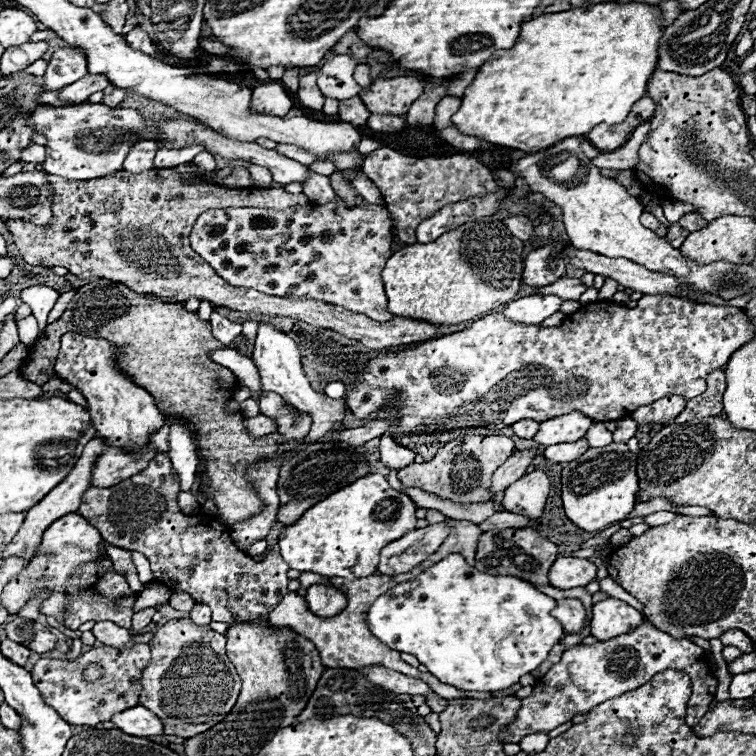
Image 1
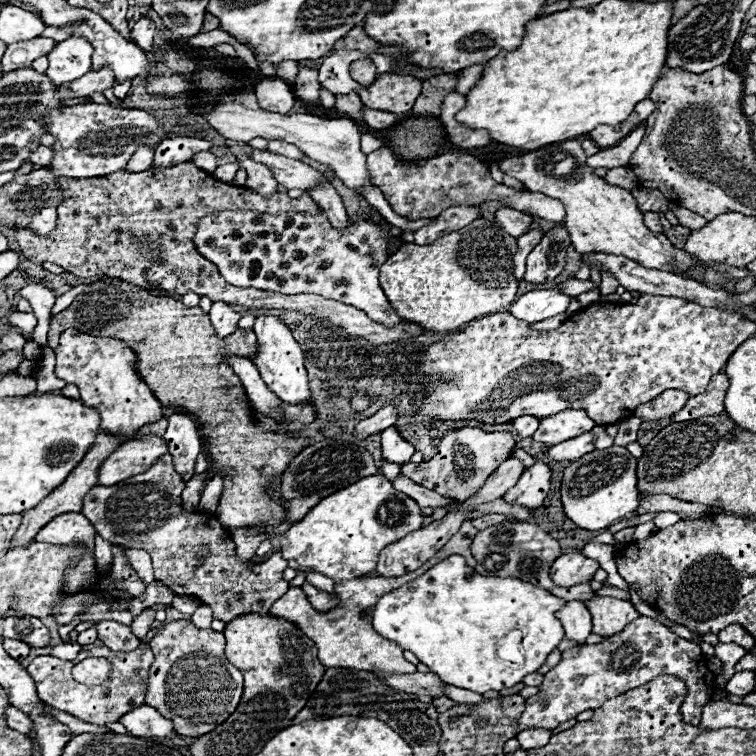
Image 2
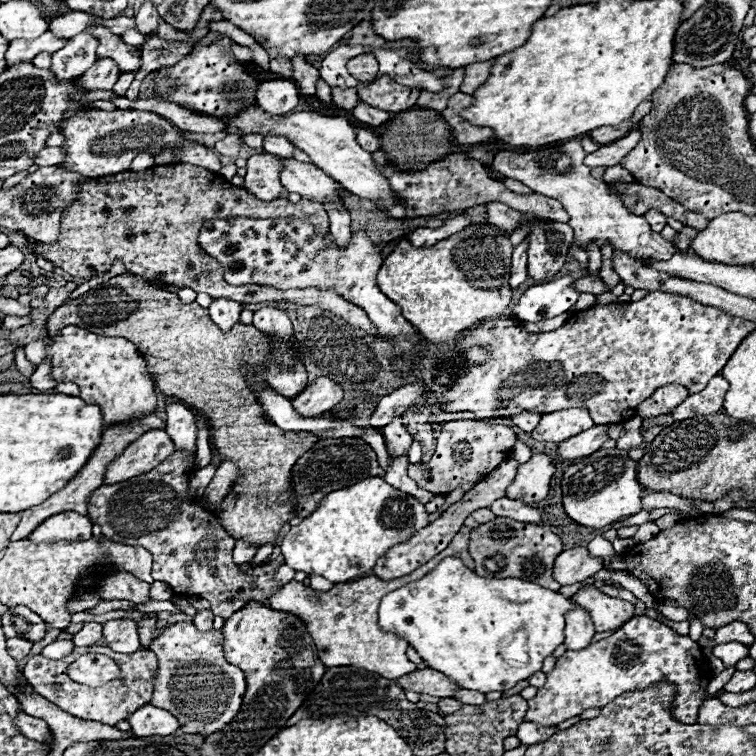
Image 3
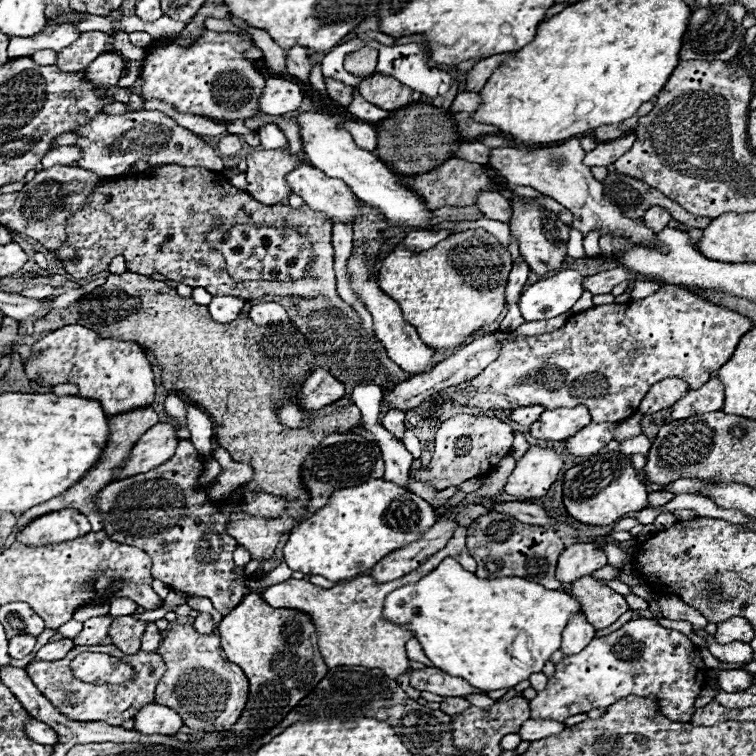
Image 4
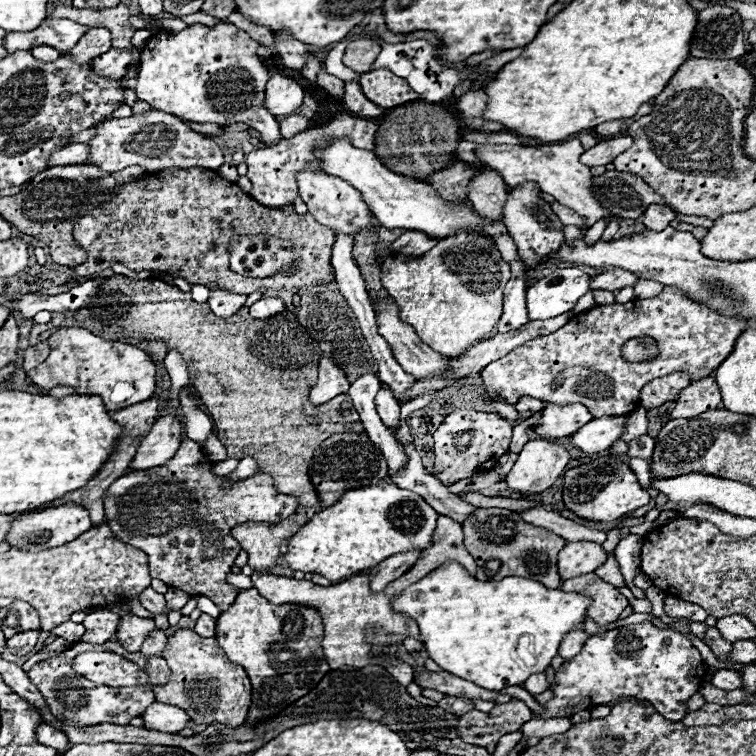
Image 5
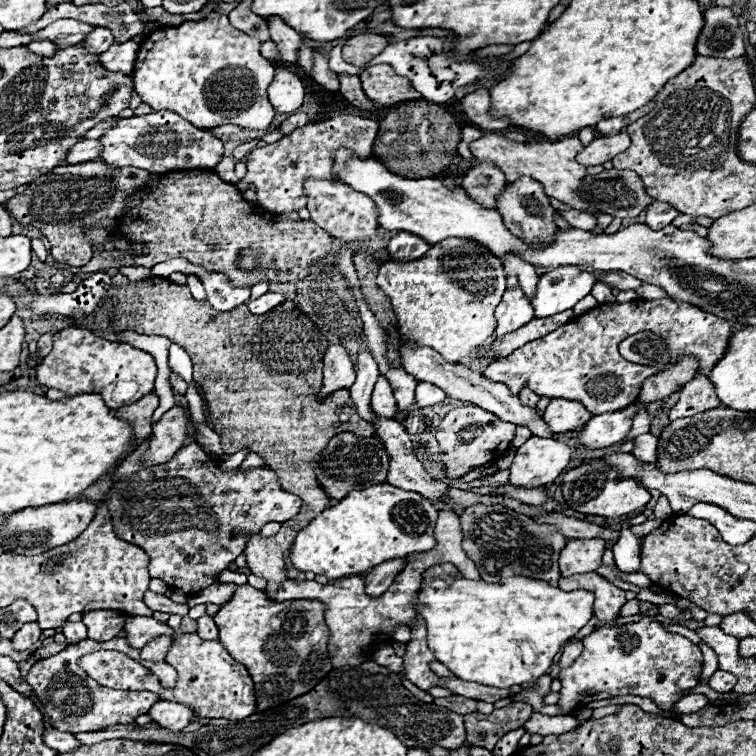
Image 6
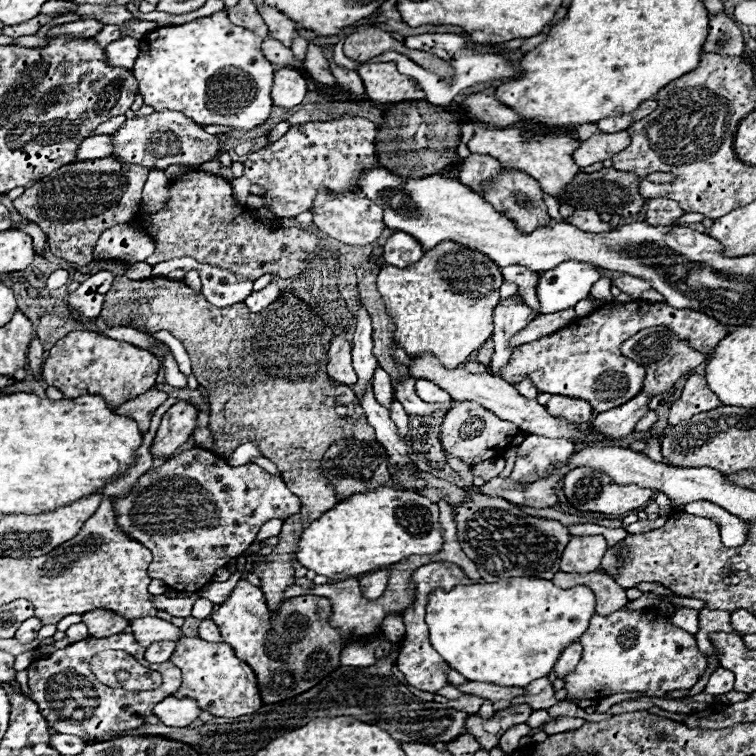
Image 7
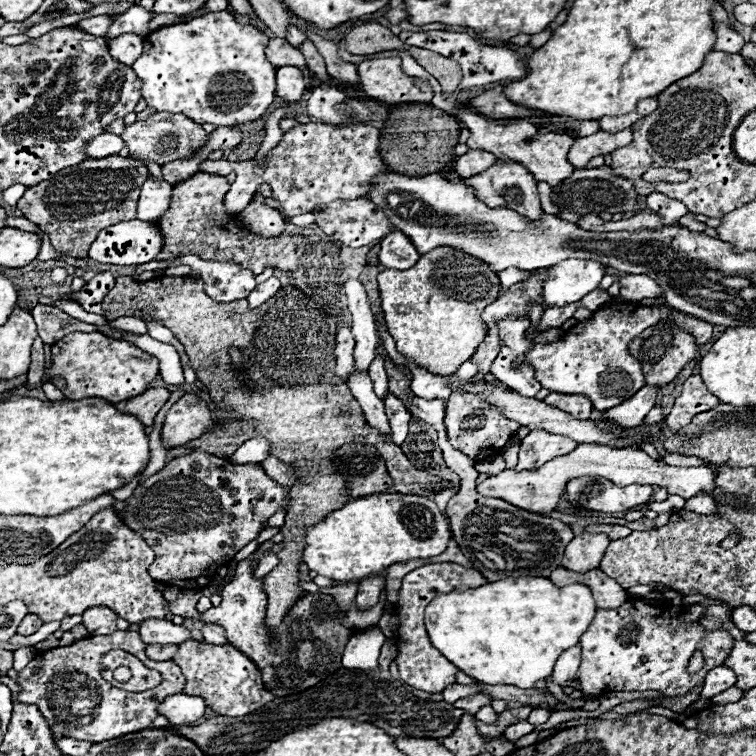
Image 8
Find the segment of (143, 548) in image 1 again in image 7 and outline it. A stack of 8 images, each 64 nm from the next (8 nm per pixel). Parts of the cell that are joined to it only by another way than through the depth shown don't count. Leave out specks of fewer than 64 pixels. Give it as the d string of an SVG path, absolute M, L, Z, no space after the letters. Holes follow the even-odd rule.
M190 448L190 450L184 450L184 452L180 452L178 456L170 458L168 462L164 462L162 466L144 472L144 474L138 478L138 482L132 486L130 494L128 494L126 498L114 498L112 504L114 504L114 514L116 514L116 520L118 520L118 526L122 528L122 532L126 532L128 538L132 538L132 540L144 544L144 546L152 552L154 560L152 560L152 564L148 566L148 576L150 576L150 578L158 578L158 580L162 580L164 584L168 584L168 586L172 586L174 590L180 590L180 592L198 592L200 588L204 588L206 584L210 584L212 578L214 578L214 572L216 572L218 568L224 568L226 564L230 564L232 558L240 556L240 554L254 542L254 538L256 538L256 534L258 534L258 530L260 530L260 526L262 526L264 522L268 522L268 520L272 520L272 518L286 520L286 518L294 516L294 512L300 510L300 500L298 500L298 496L294 496L294 494L286 488L286 484L282 482L280 476L274 476L274 474L262 470L262 468L256 466L256 464L244 464L244 466L236 466L236 468L234 468L234 466L228 466L222 458L214 456L212 452L208 452L208 450L204 450L204 448Z

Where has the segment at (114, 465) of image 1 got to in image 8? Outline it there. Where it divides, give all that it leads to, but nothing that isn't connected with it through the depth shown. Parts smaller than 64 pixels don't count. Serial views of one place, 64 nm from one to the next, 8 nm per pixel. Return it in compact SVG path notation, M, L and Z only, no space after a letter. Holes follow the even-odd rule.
M184 394L166 414L162 426L162 446L166 450L184 446L190 440L200 438L214 426L212 412L206 402L198 400L194 394Z

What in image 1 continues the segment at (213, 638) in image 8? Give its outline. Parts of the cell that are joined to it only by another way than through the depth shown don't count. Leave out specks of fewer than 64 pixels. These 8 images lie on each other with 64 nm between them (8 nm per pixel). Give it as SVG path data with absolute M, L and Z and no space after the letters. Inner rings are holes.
M194 604L190 612L190 620L198 626L208 626L210 624L210 608L206 604Z

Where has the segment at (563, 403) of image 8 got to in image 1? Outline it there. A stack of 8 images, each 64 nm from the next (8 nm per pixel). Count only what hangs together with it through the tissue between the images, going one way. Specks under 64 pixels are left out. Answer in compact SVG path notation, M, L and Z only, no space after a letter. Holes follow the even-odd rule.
M570 412L564 416L556 416L550 420L540 422L540 430L534 436L534 442L540 446L552 446L552 444L564 444L564 442L574 442L580 440L592 420L580 412Z

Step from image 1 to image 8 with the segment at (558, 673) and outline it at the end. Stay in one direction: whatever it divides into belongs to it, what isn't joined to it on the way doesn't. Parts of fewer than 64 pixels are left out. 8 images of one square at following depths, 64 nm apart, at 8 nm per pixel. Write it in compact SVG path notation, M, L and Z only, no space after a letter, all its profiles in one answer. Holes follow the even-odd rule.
M628 598L620 608L598 610L590 628L582 634L582 664L576 684L586 696L632 690L654 690L662 696L684 696L704 680L710 668L716 668L728 658L732 642L734 640L726 630L706 632L700 624L686 626L678 620L678 610L666 602L650 606L634 598L630 604ZM696 650L702 650L704 666L690 674L686 668Z

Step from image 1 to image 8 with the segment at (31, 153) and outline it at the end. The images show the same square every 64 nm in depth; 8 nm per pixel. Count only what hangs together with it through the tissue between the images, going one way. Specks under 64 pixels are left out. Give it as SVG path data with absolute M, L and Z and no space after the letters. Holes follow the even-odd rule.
M102 132L98 136L94 136L94 140L90 140L90 144L86 144L86 156L88 158L106 158L106 156L114 156L124 148L124 142L118 134L110 134L110 132Z

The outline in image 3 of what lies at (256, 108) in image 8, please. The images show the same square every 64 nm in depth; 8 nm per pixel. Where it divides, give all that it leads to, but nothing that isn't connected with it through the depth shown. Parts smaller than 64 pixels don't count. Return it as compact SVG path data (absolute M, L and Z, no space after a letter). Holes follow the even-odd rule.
M222 38L210 46L196 44L194 50L188 56L184 56L184 60L180 60L176 66L156 70L158 76L154 80L154 90L162 98L176 102L178 106L192 110L192 112L200 112L208 116L238 114L242 108L254 102L254 94L260 82L254 80L244 70L244 66L228 52L228 46L232 44L234 42L230 38ZM264 136L264 152L272 152L274 156L282 158L294 158L294 144L282 136Z

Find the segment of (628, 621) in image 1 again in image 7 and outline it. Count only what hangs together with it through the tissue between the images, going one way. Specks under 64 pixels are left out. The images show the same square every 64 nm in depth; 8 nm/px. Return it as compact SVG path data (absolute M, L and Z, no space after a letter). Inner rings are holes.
M558 572L552 580L558 588L572 588L572 586L588 586L596 594L596 614L608 616L618 608L628 604L626 590L612 580L612 576L604 572L588 572L588 574L566 574Z

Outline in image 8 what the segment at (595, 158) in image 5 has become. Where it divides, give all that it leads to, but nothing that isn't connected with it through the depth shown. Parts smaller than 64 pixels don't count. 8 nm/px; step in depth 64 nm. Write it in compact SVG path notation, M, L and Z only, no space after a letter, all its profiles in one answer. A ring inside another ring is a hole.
M630 128L624 132L596 132L592 136L576 138L574 146L568 152L568 162L574 164L574 168L584 168L592 158L596 156L608 156L618 148L624 148L626 144L632 142L632 132Z

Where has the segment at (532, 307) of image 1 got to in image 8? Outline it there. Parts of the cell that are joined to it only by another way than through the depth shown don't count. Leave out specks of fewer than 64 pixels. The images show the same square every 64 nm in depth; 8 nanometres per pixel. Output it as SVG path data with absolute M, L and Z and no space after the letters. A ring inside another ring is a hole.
M562 260L554 264L554 268L546 270L546 284L542 284L542 298L546 300L546 308L562 308L566 304L574 304L582 300L588 292L596 290L600 280L604 278L604 268L600 262L594 260Z

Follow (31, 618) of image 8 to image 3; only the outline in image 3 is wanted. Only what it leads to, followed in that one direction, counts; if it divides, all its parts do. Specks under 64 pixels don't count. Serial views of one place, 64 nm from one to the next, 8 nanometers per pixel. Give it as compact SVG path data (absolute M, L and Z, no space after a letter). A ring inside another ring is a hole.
M8 638L8 640L6 640L6 648L8 648L8 652L10 652L12 658L22 660L24 656L30 654L32 644L30 644L28 640L24 640L24 638Z

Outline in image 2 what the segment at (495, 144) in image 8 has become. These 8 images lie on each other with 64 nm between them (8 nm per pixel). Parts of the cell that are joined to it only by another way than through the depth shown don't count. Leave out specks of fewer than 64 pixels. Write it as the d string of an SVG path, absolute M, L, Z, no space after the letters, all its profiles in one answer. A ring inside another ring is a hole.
M566 140L560 144L544 146L540 150L528 152L524 156L516 158L504 158L500 162L500 170L508 176L518 178L526 190L530 192L542 192L550 198L556 198L566 208L566 220L564 226L568 228L572 246L580 254L588 252L602 252L602 254L618 254L626 256L646 268L658 268L658 270L670 270L678 268L678 276L694 264L694 258L686 254L684 250L678 250L670 244L670 240L664 234L656 234L644 226L642 212L636 206L636 200L630 196L630 190L624 190L620 186L608 184L604 178L596 176L590 166L586 166L586 154L580 148L578 140ZM566 156L574 156L578 162L576 176L572 178L556 178L552 176L552 168L556 162L560 162Z

